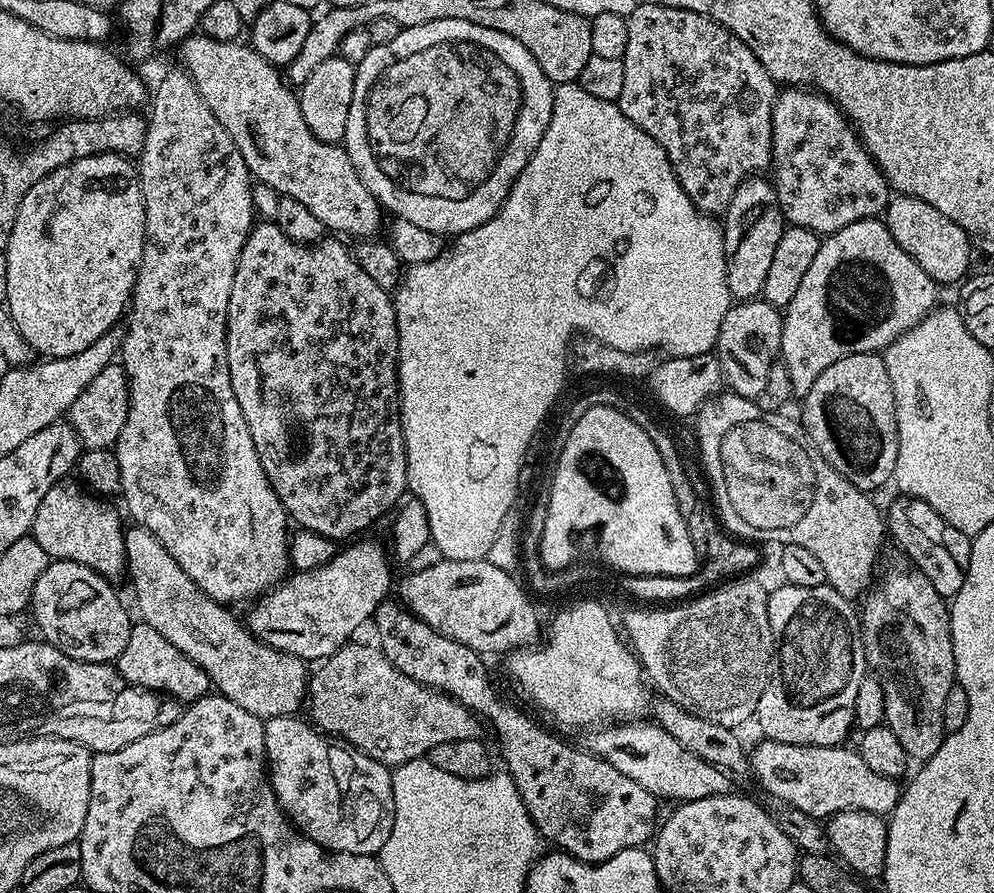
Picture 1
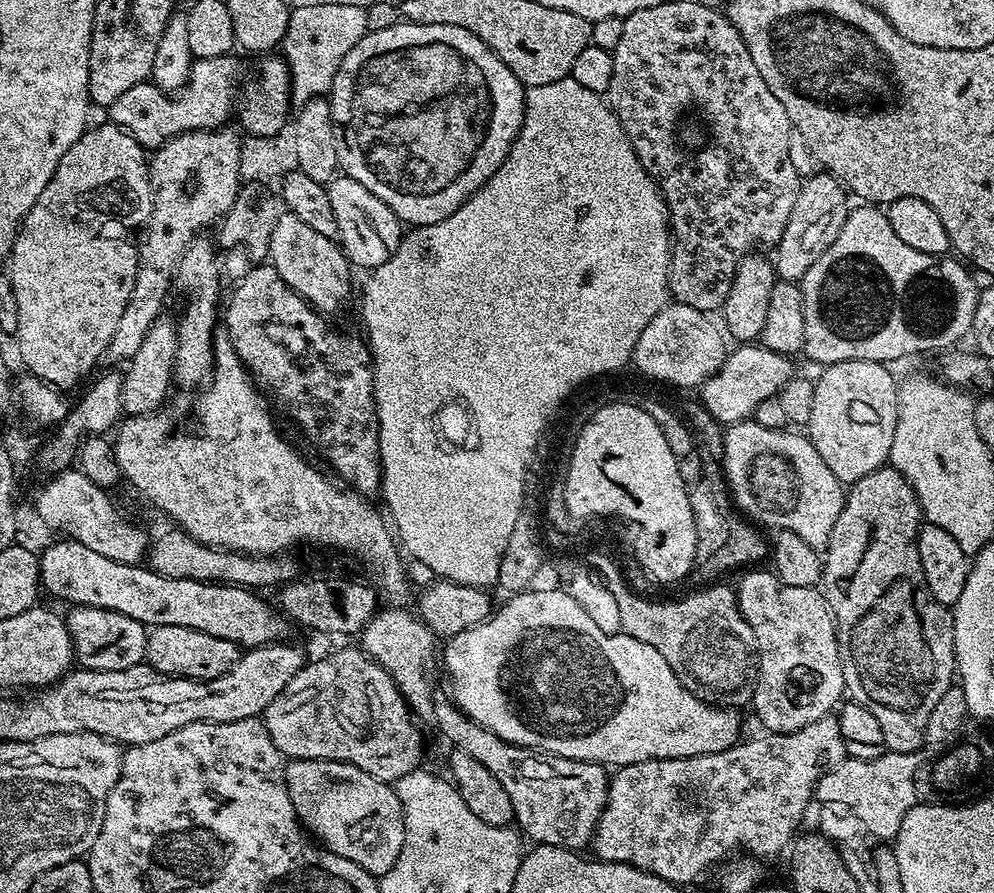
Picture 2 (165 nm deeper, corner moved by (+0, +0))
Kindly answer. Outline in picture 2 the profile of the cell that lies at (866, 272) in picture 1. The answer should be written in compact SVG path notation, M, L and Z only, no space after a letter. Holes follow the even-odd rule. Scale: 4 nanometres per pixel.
M876 206L860 207L864 208L853 207L849 211L846 226L842 226L838 238L830 242L822 258L798 281L806 322L803 355L808 355L819 366L847 360L893 362L903 356L959 345L956 343L971 333L974 322L978 289L972 281L972 272L951 255L931 256L906 246L906 242L894 234L887 211Z

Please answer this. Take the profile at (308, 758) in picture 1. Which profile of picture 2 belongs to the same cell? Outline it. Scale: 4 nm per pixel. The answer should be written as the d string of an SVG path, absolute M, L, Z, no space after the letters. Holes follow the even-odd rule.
M288 760L284 765L284 785L294 802L301 825L329 852L338 854L366 870L371 876L388 873L402 854L404 841L404 811L392 784L383 784L378 778L358 770L358 766L333 760Z

